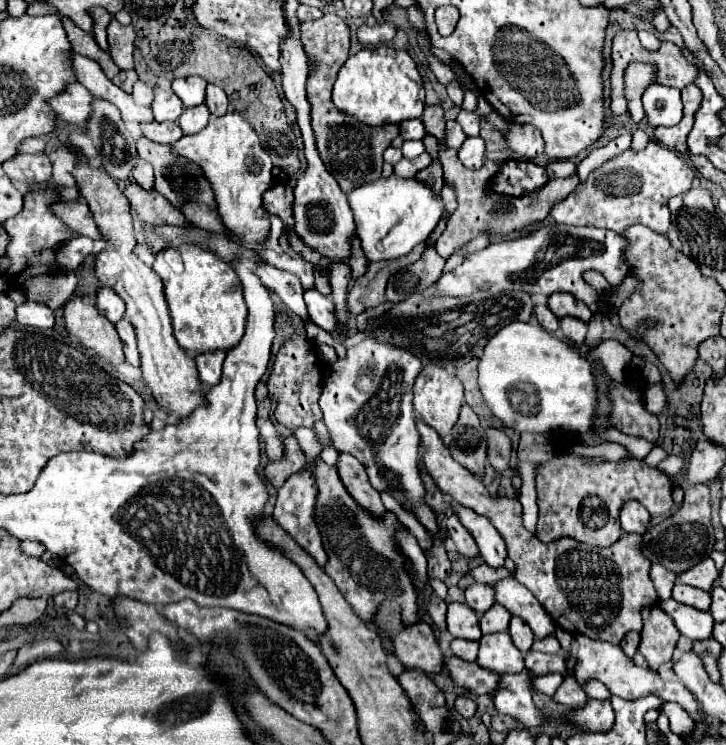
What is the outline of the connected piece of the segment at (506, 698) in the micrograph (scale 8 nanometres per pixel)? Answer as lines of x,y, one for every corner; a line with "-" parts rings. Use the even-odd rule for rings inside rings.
527,671
515,675
503,675
499,691
493,695
493,701
499,713
515,717
527,729
535,729
547,723
547,717
531,701
529,679
531,677

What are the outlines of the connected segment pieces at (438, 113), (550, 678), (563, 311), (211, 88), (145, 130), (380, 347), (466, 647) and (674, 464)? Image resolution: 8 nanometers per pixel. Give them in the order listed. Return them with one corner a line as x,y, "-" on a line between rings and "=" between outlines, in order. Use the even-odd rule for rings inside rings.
433,105
433,107
427,107
423,111
423,123
425,123
425,129
429,135
433,135
441,147
447,147
445,145
445,139
443,139
443,127
445,127
445,119
443,119
443,109
439,105
=
549,673
549,675
539,677
537,681
533,681
533,687
535,687
539,693
545,693
545,695
551,697
561,683
563,683
563,677
561,677
559,673
=
561,291
549,295
547,305
555,313
557,319
563,319
563,317
571,315
571,317
577,317
577,319
587,323
593,317
593,313
589,311
589,307
583,301
575,299
575,295
567,295
567,293
561,293
=
207,85
207,95
205,95
205,105
209,107
211,115
225,115
227,113
227,105
229,105
229,99
225,95
225,91
217,85
=
151,121
151,123
145,123
141,125
141,133
155,141
155,143
175,143
179,137
183,137
183,131
177,123
173,121
163,121
163,123
157,123
157,121
=
365,335
365,339
353,347
347,349
347,357
339,359
331,365
331,373
327,375
323,383
323,393
319,397
319,407
323,411
323,423
329,429
331,445
341,453
351,453
359,459
359,463
365,465
371,485
377,491
389,491
393,497
405,507
413,509
417,513
419,523
431,531
437,533
437,517
435,513
423,503
423,481
417,469
419,459
419,431
415,427
415,413
413,413
413,383
419,371
423,369
421,359
403,349
395,347
393,343
379,343
375,335
=
453,639
451,641
453,655
463,659
463,661
475,661
477,659
477,649
479,649
477,641
465,641
465,639
=
669,455
667,459
663,459
661,465
663,465
661,471
663,471
665,475
669,475
669,477
675,477
677,471
679,471
681,467
685,467
685,465
683,465
683,459
679,459
679,457
675,457
675,455

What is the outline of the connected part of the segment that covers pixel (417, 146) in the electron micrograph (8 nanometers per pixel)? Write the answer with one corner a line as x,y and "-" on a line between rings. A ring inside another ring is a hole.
408,140
404,141
401,147
403,157
407,159
415,159
425,151
425,145
422,140

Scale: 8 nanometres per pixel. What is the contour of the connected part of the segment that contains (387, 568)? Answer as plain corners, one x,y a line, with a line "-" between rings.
321,459
315,463
315,479
319,485
317,511
315,521
319,525
323,547
327,551
325,573
339,587
347,603
355,609
355,613
367,623
375,623
375,615
379,611
379,603
395,601
401,607
401,623
413,625
417,621
417,589
405,571
403,555
397,551
395,529
403,527
393,513
385,513
383,519
371,517
363,511
343,487
337,469
319,469

